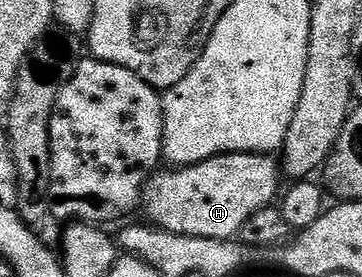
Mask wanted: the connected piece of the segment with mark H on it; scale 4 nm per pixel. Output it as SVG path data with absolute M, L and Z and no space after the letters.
M233 151L188 167L160 170L148 179L145 188L145 207L147 203L147 215L151 218L148 220L169 233L234 240L245 221L257 209L272 206L280 194L281 167L271 159L274 158L267 153Z

